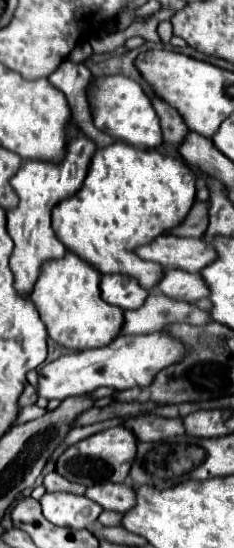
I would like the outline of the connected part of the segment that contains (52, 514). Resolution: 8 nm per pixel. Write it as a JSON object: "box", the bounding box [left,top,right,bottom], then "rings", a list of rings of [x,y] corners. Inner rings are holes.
{"box":[39,492,103,528],"rings":[[[47,492],[39,502],[43,506],[43,516],[51,524],[65,528],[93,528],[103,512],[103,508],[87,496],[67,492]]]}

